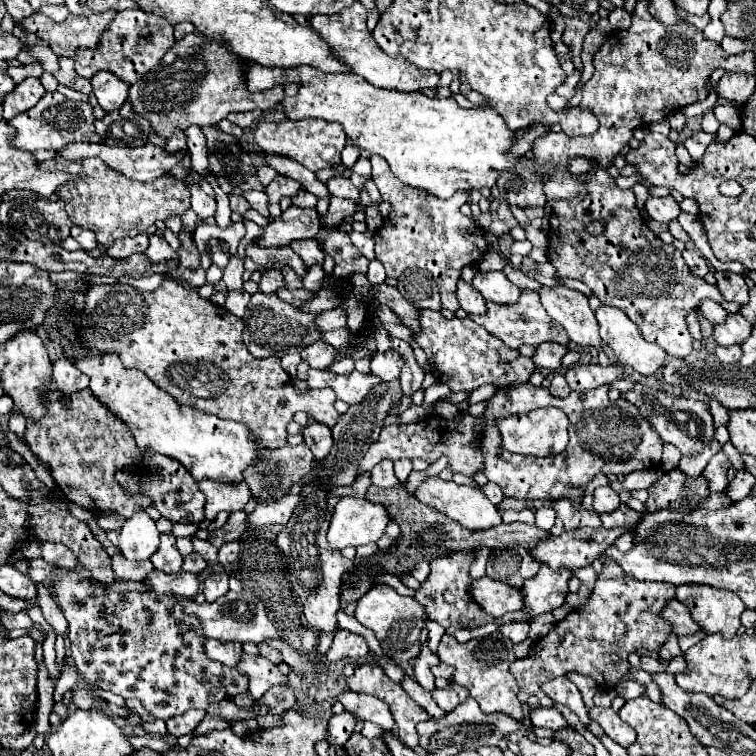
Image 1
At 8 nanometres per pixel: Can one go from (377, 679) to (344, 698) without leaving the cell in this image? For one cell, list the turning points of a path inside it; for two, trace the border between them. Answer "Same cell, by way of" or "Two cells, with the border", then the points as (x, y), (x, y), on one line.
Two cells, with the border (347, 690), (374, 695), (374, 697), (386, 703), (395, 721), (394, 733)

